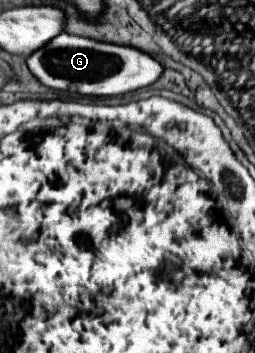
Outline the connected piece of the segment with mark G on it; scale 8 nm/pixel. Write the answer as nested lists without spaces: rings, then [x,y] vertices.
[[[73,34],[57,36],[51,44],[39,48],[39,52],[33,52],[31,58],[27,58],[27,66],[41,84],[53,90],[69,90],[87,96],[117,96],[133,92],[153,84],[163,74],[163,66],[139,48],[99,42]]]

